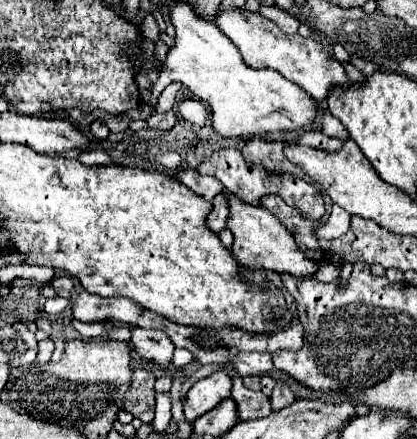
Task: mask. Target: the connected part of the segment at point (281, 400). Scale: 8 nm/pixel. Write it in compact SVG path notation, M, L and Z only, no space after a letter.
M277 381L275 389L271 393L271 407L277 411L281 407L287 407L293 401L295 401L295 395L293 395L291 387L287 383L283 383L283 381Z

